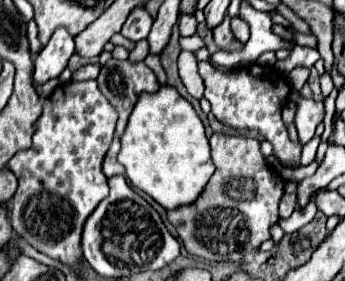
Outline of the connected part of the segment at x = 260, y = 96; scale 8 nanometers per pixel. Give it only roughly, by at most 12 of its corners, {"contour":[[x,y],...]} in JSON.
{"contour":[[199,62],[217,120],[257,130],[281,162],[299,160],[281,120],[291,92],[257,66],[223,74]]}

